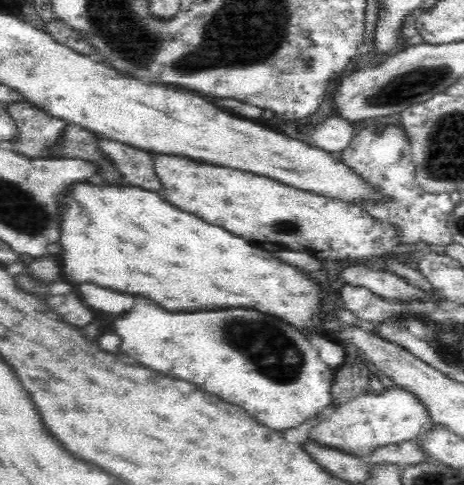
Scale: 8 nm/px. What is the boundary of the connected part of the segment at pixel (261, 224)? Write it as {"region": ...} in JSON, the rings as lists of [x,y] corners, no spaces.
{"region":[[[159,154],[153,158],[153,161],[156,174],[162,183],[160,192],[169,203],[195,214],[214,226],[222,227],[248,242],[272,243],[283,250],[306,252],[320,261],[330,258],[342,262],[352,260],[361,264],[374,256],[382,258],[386,254],[394,254],[396,246],[400,244],[398,230],[391,222],[380,222],[354,202],[344,202],[342,198],[330,198],[324,194],[292,188],[258,174],[248,174],[244,170],[212,163],[198,164],[199,161],[192,162],[192,158],[188,157]]]}

